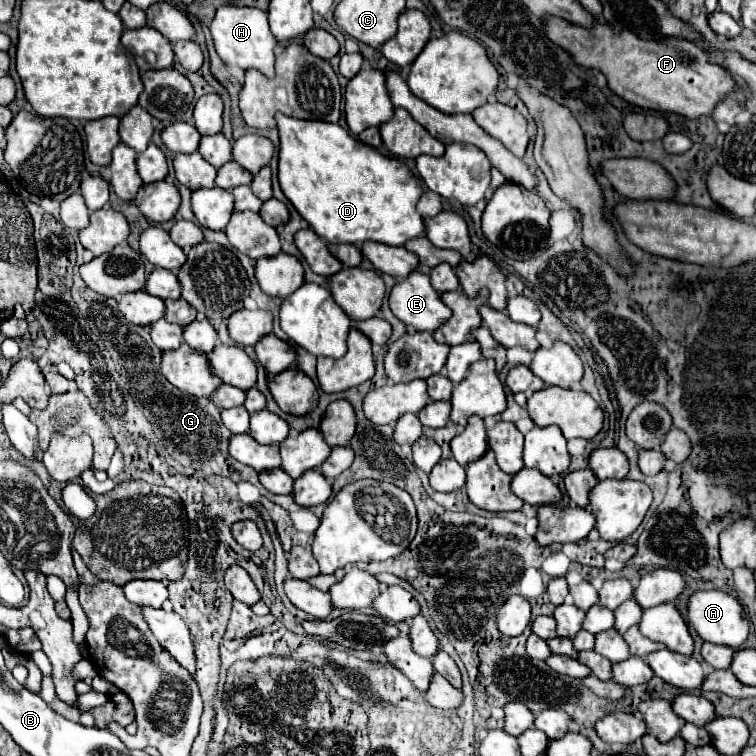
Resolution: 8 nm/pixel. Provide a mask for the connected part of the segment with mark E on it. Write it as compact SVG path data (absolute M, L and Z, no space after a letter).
M420 269L392 287L388 305L404 325L412 325L416 331L436 331L452 315Z

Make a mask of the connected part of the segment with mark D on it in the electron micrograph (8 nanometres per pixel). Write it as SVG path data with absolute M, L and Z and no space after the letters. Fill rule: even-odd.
M276 113L278 133L280 133L280 153L278 153L278 181L288 197L288 201L296 207L296 211L308 221L314 233L328 243L364 243L378 241L386 245L404 245L412 237L424 235L424 221L416 213L416 203L422 195L422 185L410 169L394 157L386 157L372 149L370 145L362 145L358 137L350 135L338 123L324 121L304 121L296 117L288 117Z

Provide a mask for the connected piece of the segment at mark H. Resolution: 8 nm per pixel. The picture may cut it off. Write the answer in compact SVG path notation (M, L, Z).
M222 5L216 9L214 21L210 25L210 33L214 39L216 53L226 66L239 69L258 69L266 77L274 77L274 49L278 41L270 33L268 17L264 11L256 7L238 7L238 5Z

